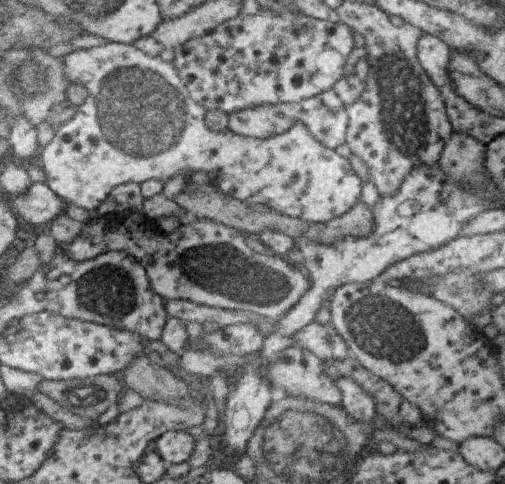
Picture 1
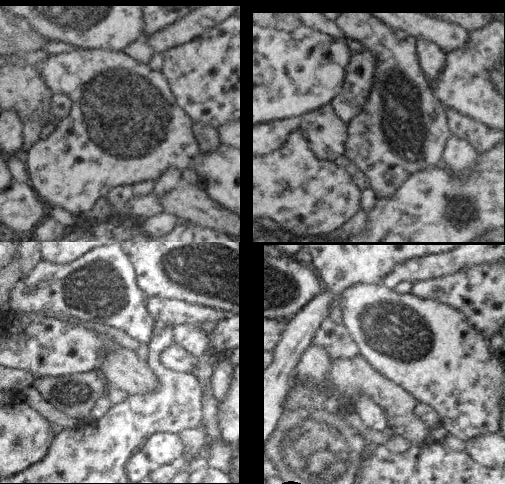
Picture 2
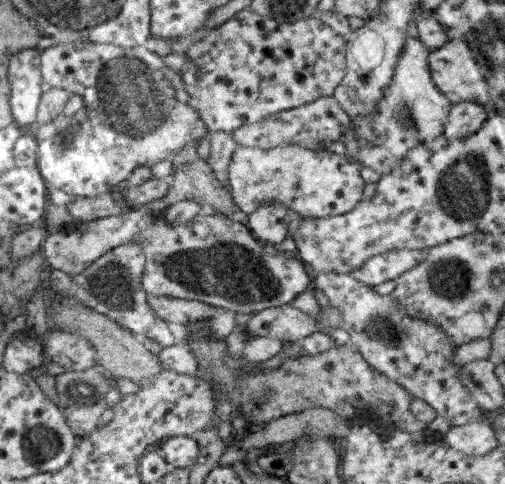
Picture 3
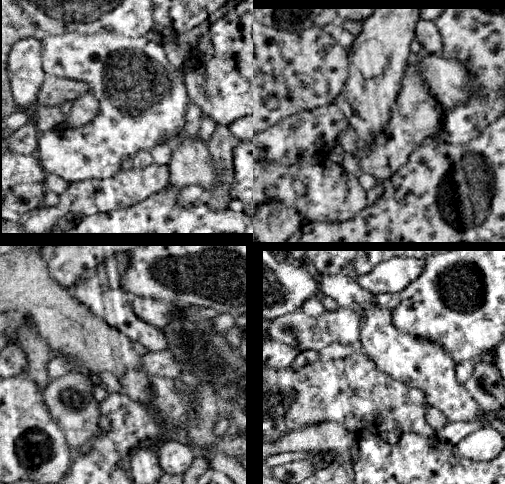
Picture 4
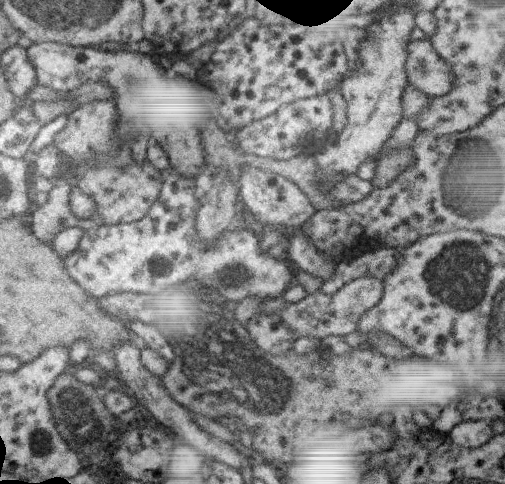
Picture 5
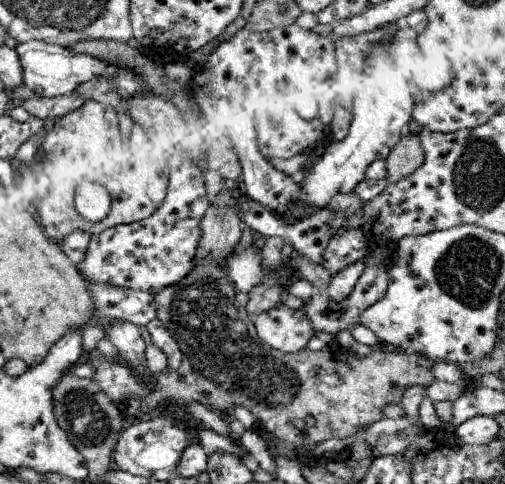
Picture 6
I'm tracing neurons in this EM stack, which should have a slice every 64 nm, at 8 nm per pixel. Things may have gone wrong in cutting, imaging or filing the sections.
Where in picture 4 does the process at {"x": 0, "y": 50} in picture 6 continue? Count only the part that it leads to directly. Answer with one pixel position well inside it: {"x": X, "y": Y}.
{"x": 24, "y": 64}

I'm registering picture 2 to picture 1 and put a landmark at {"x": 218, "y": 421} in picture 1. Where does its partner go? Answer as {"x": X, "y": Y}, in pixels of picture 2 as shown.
{"x": 204, "y": 420}

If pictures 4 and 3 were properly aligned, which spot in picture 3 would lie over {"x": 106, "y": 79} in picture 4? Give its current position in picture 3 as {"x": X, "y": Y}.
{"x": 104, "y": 89}

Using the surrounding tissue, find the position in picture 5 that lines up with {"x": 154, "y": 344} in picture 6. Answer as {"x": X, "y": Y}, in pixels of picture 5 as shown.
{"x": 146, "y": 346}

